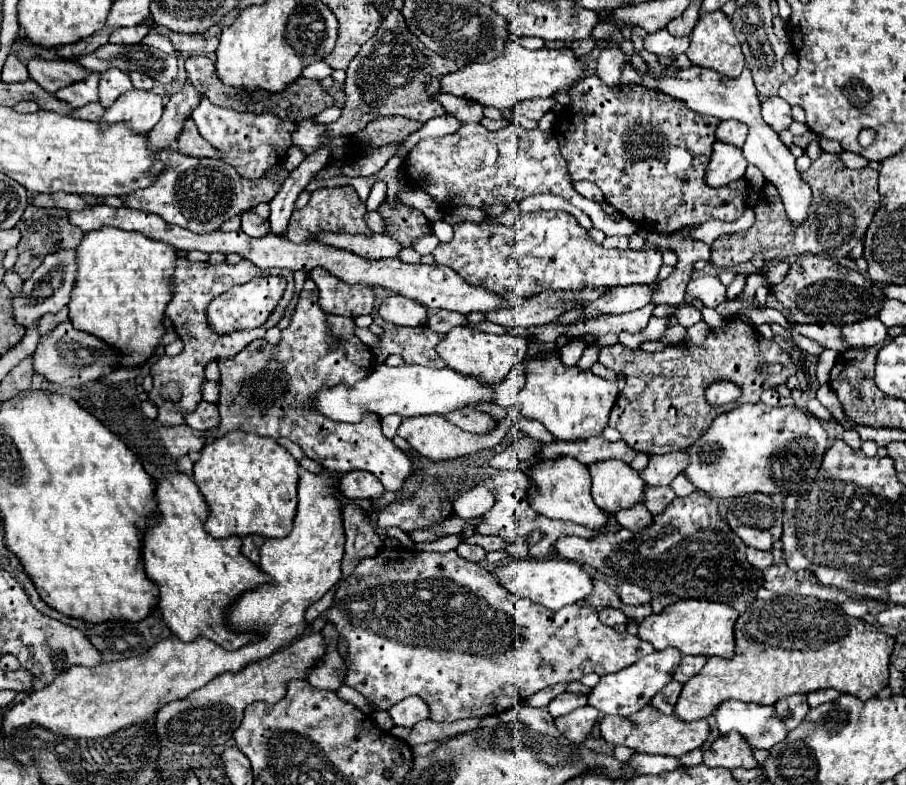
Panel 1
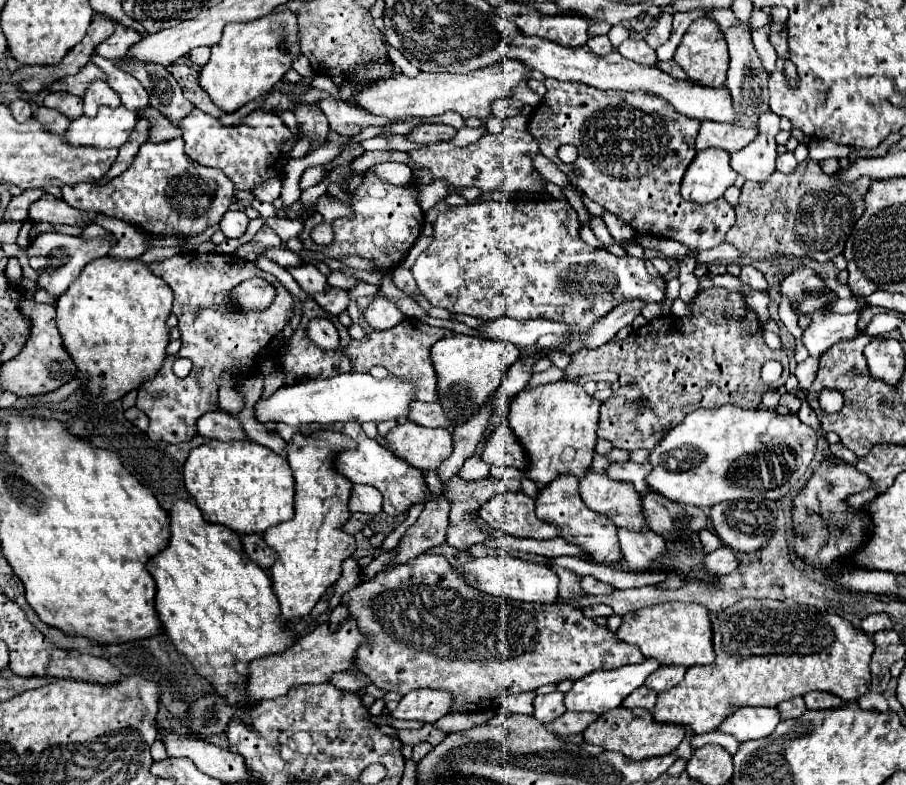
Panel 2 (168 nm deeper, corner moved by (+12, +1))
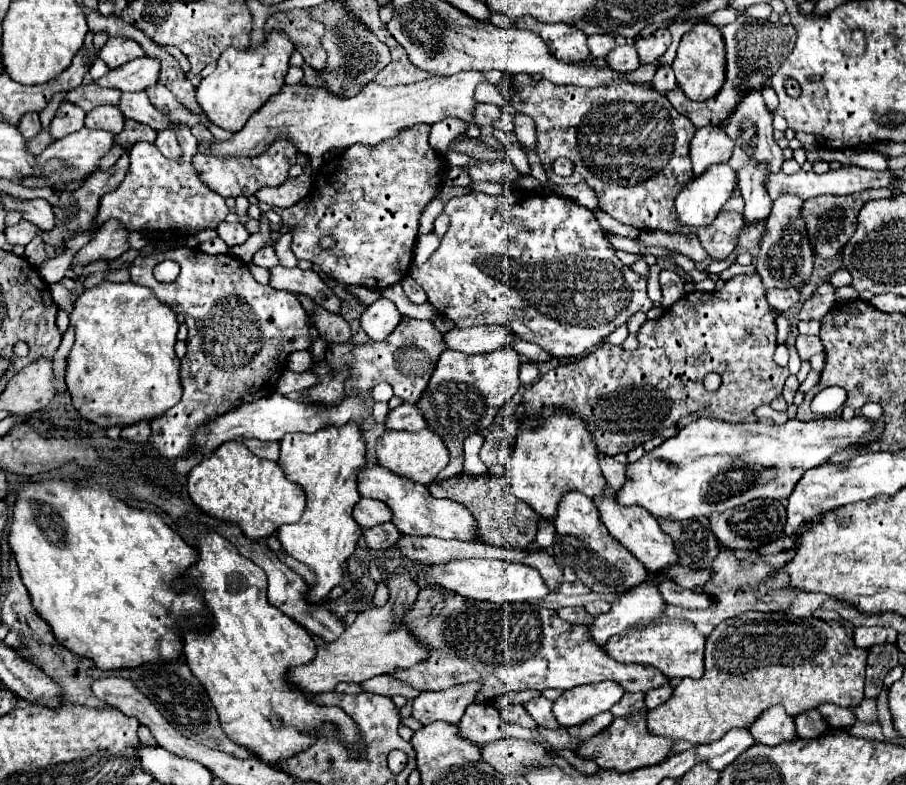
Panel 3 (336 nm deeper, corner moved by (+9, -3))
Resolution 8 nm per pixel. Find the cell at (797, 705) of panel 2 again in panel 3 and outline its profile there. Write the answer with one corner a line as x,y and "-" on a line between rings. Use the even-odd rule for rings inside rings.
818,711
794,717
794,721
796,721
796,731
802,739
818,739
830,731
828,723
822,719
822,715

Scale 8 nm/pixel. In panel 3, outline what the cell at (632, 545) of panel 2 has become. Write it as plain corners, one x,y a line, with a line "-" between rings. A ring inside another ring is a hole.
664,585
664,599
670,605
678,605
686,609
706,609
712,605
712,599
706,593
680,589
678,585

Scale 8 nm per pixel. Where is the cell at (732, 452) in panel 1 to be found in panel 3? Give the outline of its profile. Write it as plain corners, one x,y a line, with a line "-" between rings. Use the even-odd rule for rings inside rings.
856,415
852,419
820,417
808,423
788,419
784,425
760,425
746,421
740,425
724,425
724,421
700,419
686,425
676,437
666,439
660,447
646,451
642,459
626,467
626,483
614,495
620,505
640,505
656,519
686,521
692,517
708,517
710,513
722,513
750,499
786,499
792,493
796,481
814,467
826,465
830,457
848,447
864,447
878,441
882,435
876,431
876,421

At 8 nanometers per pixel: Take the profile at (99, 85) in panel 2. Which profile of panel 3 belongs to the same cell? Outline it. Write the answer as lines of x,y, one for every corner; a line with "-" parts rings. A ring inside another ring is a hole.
96,107
86,115
86,127
88,129
104,129
112,135
118,135
124,127
124,115
118,107

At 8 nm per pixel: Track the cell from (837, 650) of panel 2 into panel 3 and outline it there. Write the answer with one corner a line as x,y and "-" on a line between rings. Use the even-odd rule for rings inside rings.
742,613
722,621
706,639
704,675
700,679
680,679
672,697
664,705
648,711
648,733
702,745
724,737
724,733
734,727
750,727
772,705
784,705
790,717
818,709
822,703
854,709
864,699
866,657
868,651
856,649
856,645
852,645
852,635
840,623
826,623
814,617
792,617
786,613

